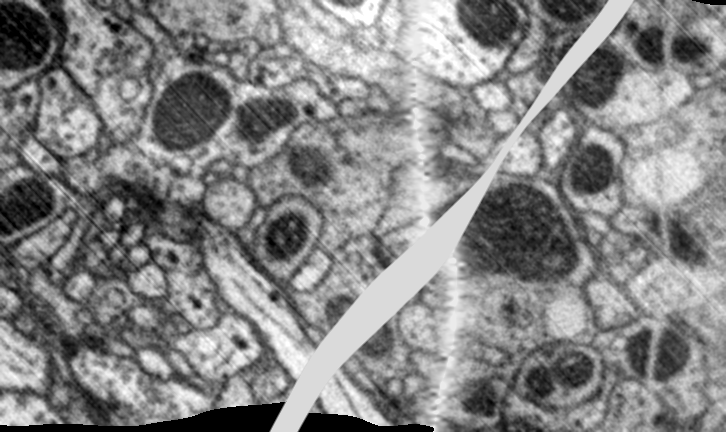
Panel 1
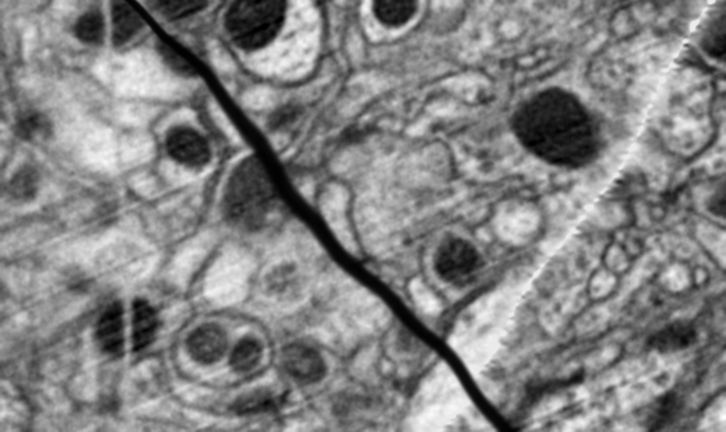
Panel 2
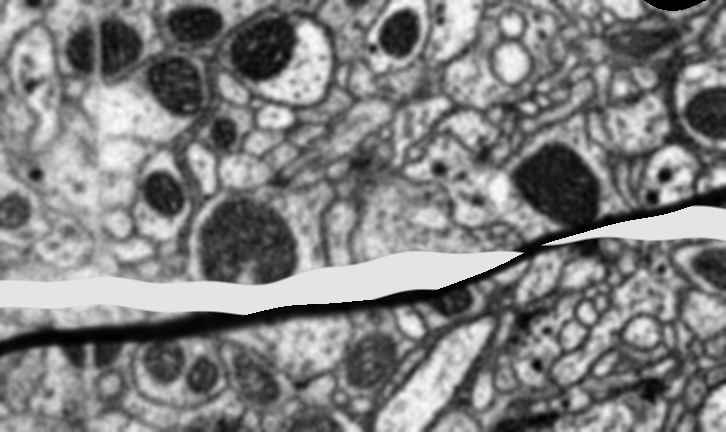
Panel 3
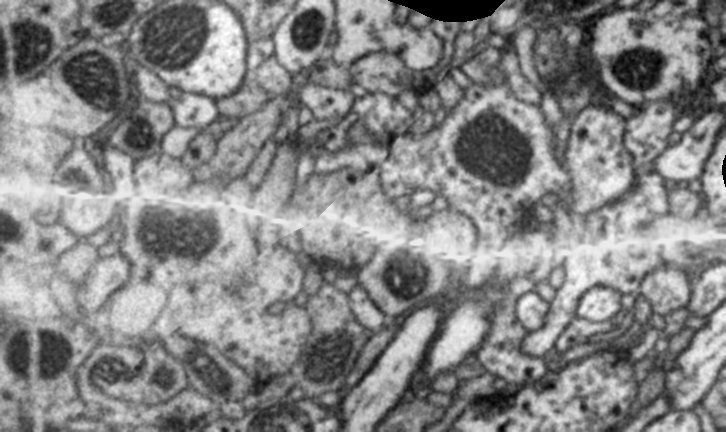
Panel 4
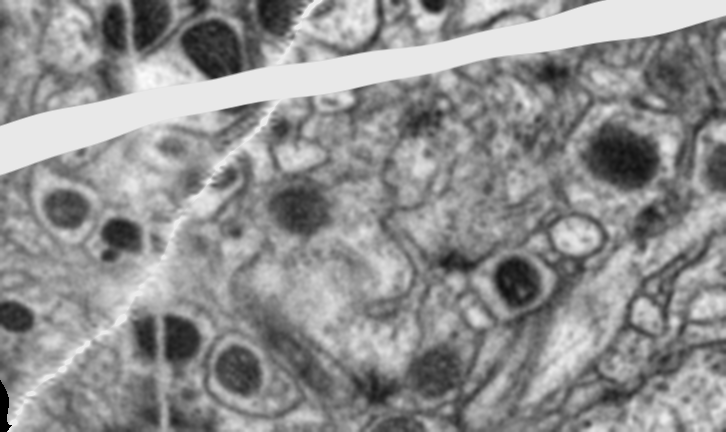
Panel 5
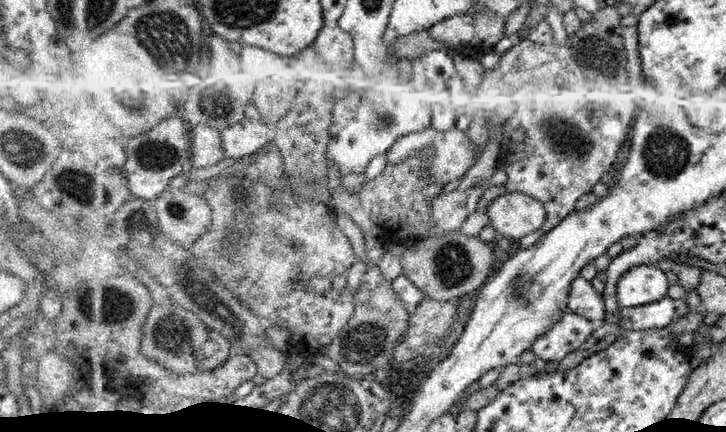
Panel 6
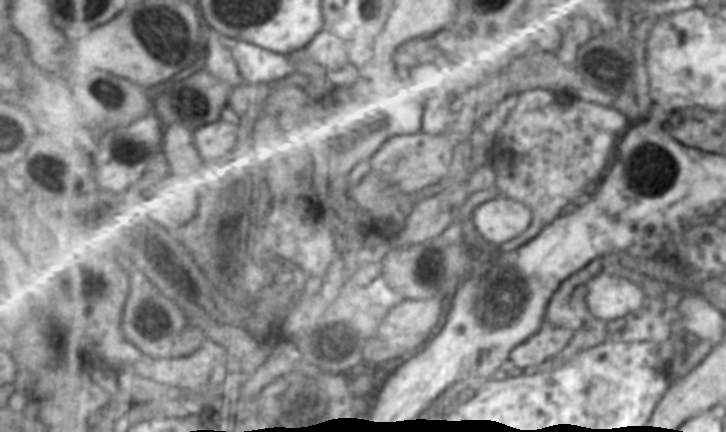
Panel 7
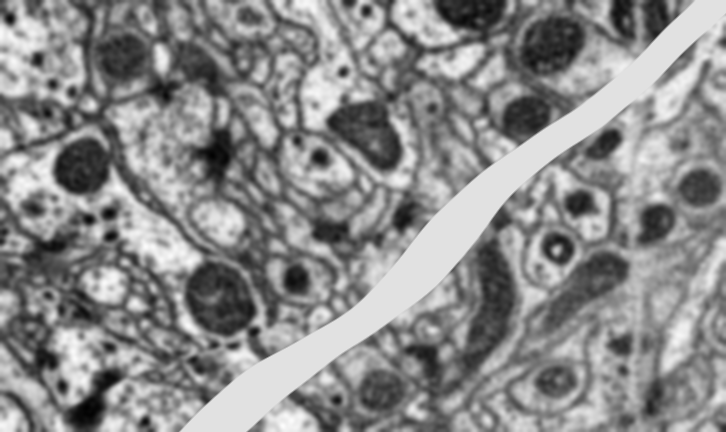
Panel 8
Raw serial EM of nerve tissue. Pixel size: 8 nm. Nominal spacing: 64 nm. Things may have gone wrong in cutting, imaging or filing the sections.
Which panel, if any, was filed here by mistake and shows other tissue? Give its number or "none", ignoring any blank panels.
none

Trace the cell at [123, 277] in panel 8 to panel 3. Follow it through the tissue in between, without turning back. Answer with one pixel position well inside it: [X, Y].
[645, 333]

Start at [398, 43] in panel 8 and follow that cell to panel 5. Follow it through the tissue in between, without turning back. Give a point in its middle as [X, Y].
[401, 40]

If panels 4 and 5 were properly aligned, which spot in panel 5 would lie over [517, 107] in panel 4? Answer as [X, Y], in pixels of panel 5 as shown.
[643, 114]

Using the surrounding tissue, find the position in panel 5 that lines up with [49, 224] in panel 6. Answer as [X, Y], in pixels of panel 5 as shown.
[98, 276]

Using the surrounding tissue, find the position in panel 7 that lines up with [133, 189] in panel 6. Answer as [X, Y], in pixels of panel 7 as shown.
[106, 181]

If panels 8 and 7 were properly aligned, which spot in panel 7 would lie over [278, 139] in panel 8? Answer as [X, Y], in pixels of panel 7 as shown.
[440, 143]

